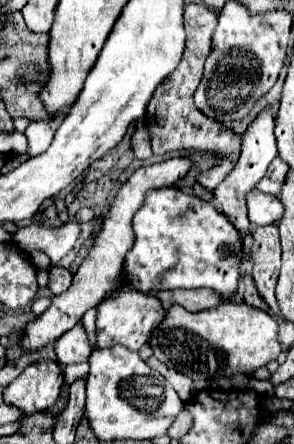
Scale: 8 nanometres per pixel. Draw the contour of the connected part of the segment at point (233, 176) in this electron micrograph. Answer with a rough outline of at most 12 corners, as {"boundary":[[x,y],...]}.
{"boundary":[[262,111],[214,199],[240,237],[252,233],[246,195],[276,157],[274,117]]}

